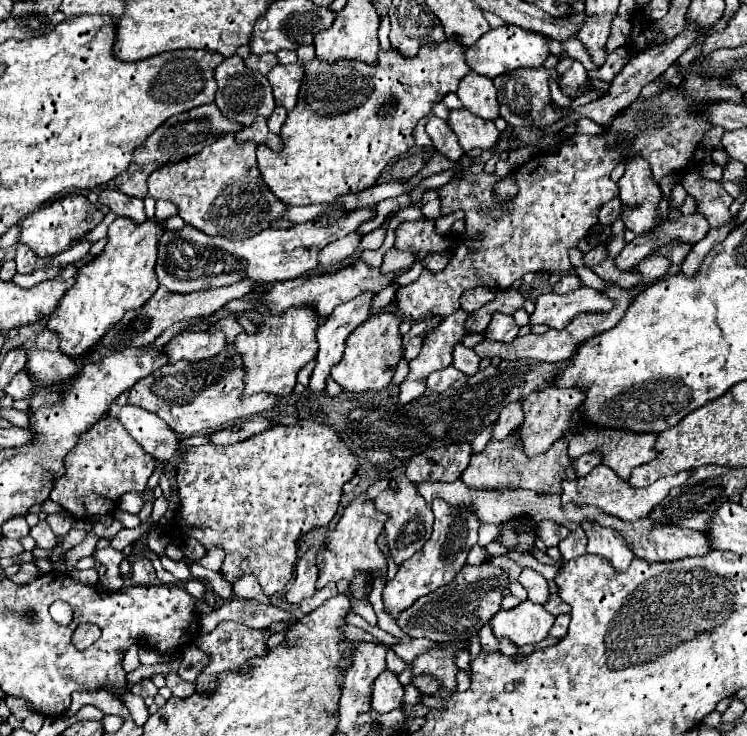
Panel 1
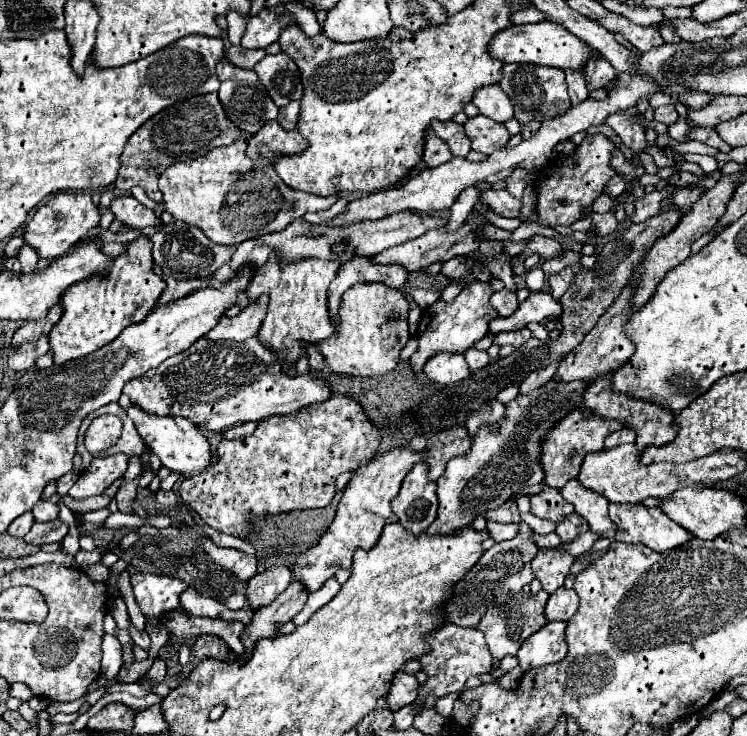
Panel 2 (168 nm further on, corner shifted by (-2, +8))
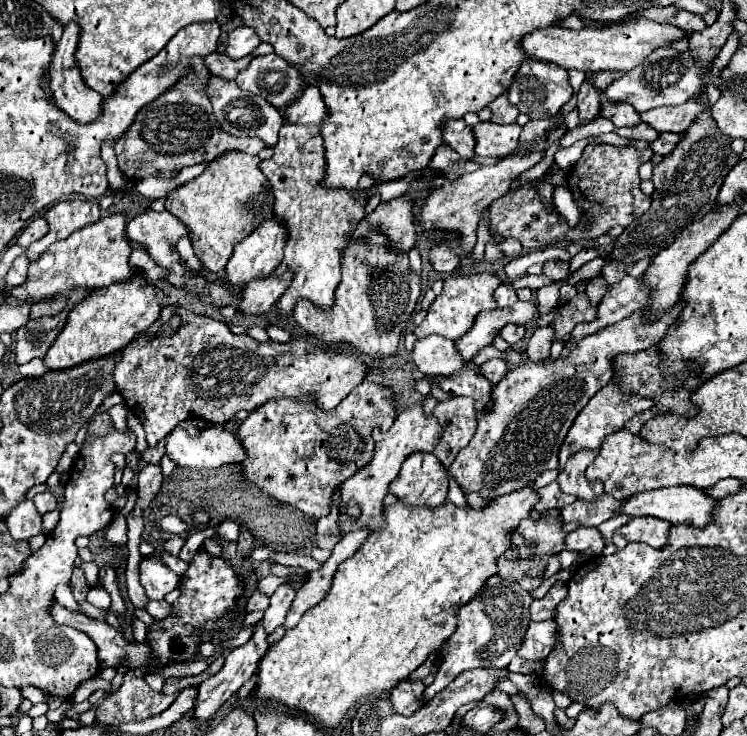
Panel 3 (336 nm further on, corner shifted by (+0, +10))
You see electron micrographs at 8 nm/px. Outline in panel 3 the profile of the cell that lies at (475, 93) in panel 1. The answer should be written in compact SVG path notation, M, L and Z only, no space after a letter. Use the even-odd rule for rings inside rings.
M499 96L495 98L489 108L493 110L493 122L495 124L513 124L515 118L519 116L519 110L515 106L511 106L511 102L507 100L507 96Z

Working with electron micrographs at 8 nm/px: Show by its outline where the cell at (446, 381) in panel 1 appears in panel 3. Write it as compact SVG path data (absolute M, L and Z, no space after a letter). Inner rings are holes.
M427 336L415 342L413 360L425 376L451 376L463 370L463 358L449 338Z

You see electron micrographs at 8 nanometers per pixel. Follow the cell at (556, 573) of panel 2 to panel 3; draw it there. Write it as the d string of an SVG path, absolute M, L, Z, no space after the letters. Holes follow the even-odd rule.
M577 528L575 532L567 534L567 550L585 552L589 556L599 556L605 548L605 538L597 528Z

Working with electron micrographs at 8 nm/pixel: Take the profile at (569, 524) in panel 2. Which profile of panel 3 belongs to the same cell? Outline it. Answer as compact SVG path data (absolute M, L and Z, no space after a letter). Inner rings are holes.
M603 494L597 502L581 502L575 500L573 504L561 510L563 522L579 522L581 526L599 526L601 522L617 516L621 508L621 500L611 498L611 494Z

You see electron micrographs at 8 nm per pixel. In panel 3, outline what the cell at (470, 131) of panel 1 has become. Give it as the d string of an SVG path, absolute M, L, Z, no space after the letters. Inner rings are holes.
M479 122L477 126L473 126L475 138L477 138L477 146L475 146L475 154L477 156L509 156L515 148L517 148L517 140L521 134L521 126L515 124L507 124L507 126L499 126L493 122Z

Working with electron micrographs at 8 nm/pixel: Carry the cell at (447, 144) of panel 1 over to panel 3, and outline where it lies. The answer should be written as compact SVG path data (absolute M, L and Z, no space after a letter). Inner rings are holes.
M453 120L447 122L443 130L443 140L449 148L453 148L461 158L469 160L475 156L475 138L473 138L473 128L467 126L463 120Z

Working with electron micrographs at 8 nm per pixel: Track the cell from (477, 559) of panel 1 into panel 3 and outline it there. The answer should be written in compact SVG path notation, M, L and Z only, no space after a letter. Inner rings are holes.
M449 478L449 491L447 499L461 508L469 506L461 488L453 478Z

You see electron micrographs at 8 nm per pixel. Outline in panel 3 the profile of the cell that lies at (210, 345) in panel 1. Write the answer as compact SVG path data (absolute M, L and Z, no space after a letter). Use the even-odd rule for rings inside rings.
M271 274L269 278L257 278L257 282L251 282L251 286L245 286L243 290L243 302L241 312L243 314L263 314L267 312L279 296L289 288L289 278L293 274Z

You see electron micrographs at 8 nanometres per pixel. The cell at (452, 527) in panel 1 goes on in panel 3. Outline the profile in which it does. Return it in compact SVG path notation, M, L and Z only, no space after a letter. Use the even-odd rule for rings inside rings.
M677 302L669 312L665 312L657 322L647 322L645 310L637 310L629 318L617 322L617 326L607 326L589 338L583 338L567 356L547 362L525 362L509 372L509 376L499 382L493 392L493 406L487 414L479 418L479 426L471 442L457 454L451 464L451 476L459 482L463 492L479 492L483 498L495 498L501 494L509 494L513 490L523 488L537 480L543 470L551 470L559 466L559 448L577 418L577 414L585 408L585 404L613 378L613 358L623 352L639 352L645 348L657 346L661 338L665 338L665 330L669 330L669 322L681 314L681 306L685 302Z

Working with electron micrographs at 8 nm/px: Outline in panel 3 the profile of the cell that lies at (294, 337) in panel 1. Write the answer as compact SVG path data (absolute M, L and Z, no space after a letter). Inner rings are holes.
M283 124L279 130L279 142L273 148L275 154L261 162L261 172L267 176L275 196L275 216L285 222L289 238L285 246L285 258L275 272L293 270L293 282L277 302L279 318L289 318L297 298L307 298L319 308L333 306L333 294L341 280L339 260L349 240L349 232L365 216L367 192L375 182L369 174L361 176L357 190L325 190L321 178L325 178L325 150L321 138L321 124L301 126Z

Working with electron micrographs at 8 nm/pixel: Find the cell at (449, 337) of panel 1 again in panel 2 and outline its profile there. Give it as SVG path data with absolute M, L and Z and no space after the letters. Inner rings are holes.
M473 280L467 288L461 290L461 294L451 304L445 304L445 302L437 300L433 306L425 308L423 316L421 316L421 322L419 322L419 328L417 328L417 332L419 332L419 350L409 360L411 370L415 370L415 374L421 374L423 364L431 356L435 356L439 352L463 354L477 340L481 340L483 336L489 336L487 334L487 324L491 320L495 320L495 316L497 316L495 308L489 304L491 294L493 294L493 290L485 282Z

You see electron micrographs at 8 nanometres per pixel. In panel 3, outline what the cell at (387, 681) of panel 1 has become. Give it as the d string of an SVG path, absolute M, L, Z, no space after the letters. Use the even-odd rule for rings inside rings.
M401 680L391 692L391 702L395 712L403 716L413 716L421 706L425 706L423 690L425 690L425 684L421 680L415 680L415 682Z

